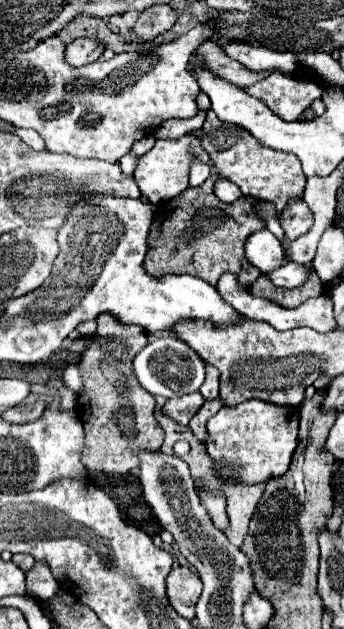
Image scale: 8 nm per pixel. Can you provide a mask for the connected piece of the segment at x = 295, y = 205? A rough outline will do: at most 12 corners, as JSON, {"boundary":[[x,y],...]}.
{"boundary":[[293,198],[279,218],[287,244],[313,226],[315,216],[303,198]]}

